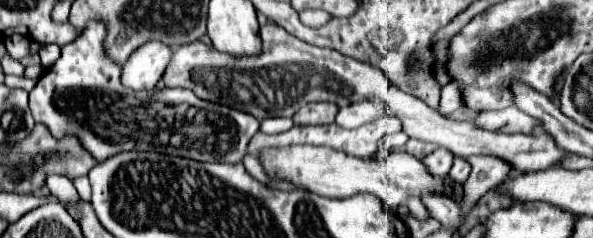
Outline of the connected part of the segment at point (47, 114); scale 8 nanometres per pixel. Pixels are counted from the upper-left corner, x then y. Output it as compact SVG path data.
M89 20L83 34L71 44L61 48L61 58L43 72L37 86L29 92L29 108L39 124L45 124L49 132L63 140L73 136L79 140L83 150L87 150L97 162L113 156L115 152L125 150L149 150L161 152L169 156L183 156L197 162L223 162L223 164L239 164L249 154L249 138L251 126L257 122L245 112L235 108L227 108L221 104L213 104L207 100L199 100L191 90L183 88L153 88L153 90L129 90L121 84L121 64L111 60L105 52L107 38L107 22L105 20Z

